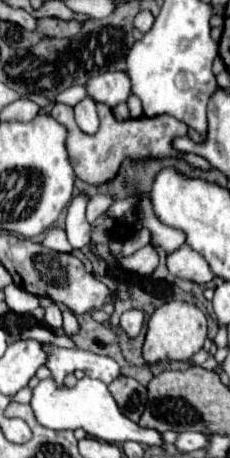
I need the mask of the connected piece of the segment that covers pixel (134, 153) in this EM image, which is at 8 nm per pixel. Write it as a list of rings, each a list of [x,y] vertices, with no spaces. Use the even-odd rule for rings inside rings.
[[[55,103],[51,109],[51,117],[55,121],[59,121],[65,129],[67,129],[67,139],[65,139],[65,147],[67,147],[67,155],[71,161],[71,167],[75,171],[75,175],[87,183],[105,183],[107,179],[111,179],[119,165],[121,159],[125,157],[133,157],[133,159],[141,159],[141,157],[171,157],[171,155],[183,155],[193,167],[209,167],[209,161],[205,161],[199,155],[193,153],[179,153],[171,147],[173,137],[183,137],[187,135],[187,125],[183,125],[183,121],[169,117],[169,115],[159,115],[159,117],[145,117],[145,119],[127,119],[127,121],[115,121],[111,109],[107,105],[99,105],[99,119],[101,119],[101,127],[95,135],[87,135],[83,133],[75,119],[73,119],[73,107],[63,105],[63,103]]]

